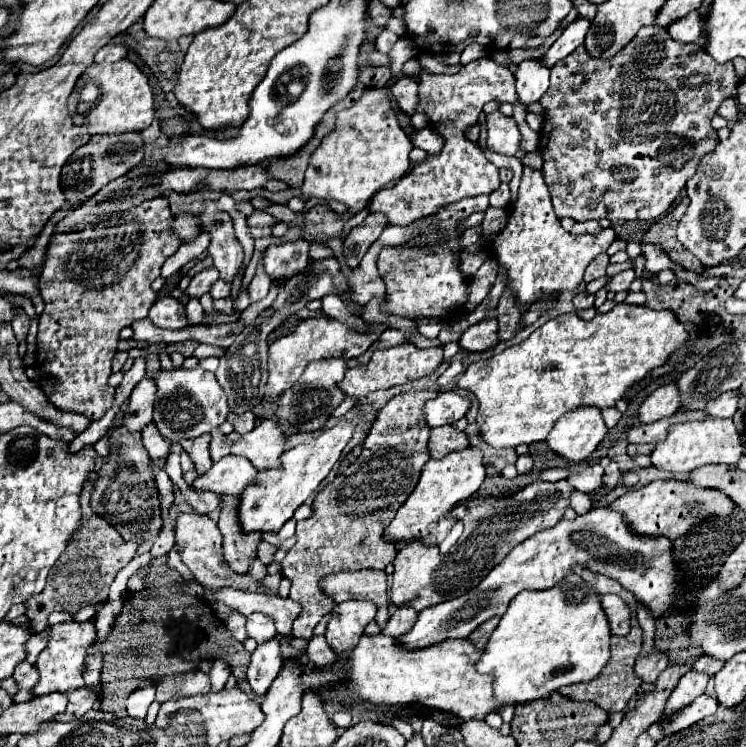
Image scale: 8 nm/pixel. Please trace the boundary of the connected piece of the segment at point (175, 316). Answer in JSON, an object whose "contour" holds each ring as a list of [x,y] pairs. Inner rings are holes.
{"contour":[[[162,297],[158,299],[148,313],[148,319],[162,329],[184,329],[190,325],[190,319],[186,315],[186,307],[174,299],[174,297]]]}

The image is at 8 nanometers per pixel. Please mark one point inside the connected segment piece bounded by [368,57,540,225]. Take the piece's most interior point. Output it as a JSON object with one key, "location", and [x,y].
{"location":[452,103]}

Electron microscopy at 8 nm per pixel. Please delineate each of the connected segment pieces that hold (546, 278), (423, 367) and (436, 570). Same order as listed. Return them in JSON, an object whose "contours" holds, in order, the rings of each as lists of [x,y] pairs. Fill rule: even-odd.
{"contours":[[[[524,167],[522,183],[516,201],[510,205],[510,215],[506,227],[492,239],[490,253],[496,255],[496,263],[506,269],[506,289],[516,297],[520,313],[526,313],[532,303],[536,303],[546,293],[572,291],[580,285],[584,269],[588,263],[616,239],[612,227],[604,229],[600,235],[583,234],[574,236],[562,229],[560,219],[552,211],[550,191],[544,183],[540,171]]],[[[402,343],[402,345],[396,345],[396,347],[388,347],[388,349],[376,349],[366,365],[350,363],[352,367],[348,367],[346,377],[338,383],[338,387],[342,389],[344,395],[348,395],[352,399],[362,399],[370,391],[390,389],[394,385],[404,385],[404,383],[414,381],[418,377],[430,375],[440,363],[442,363],[442,347],[418,349],[412,343]]],[[[564,479],[554,483],[534,481],[508,497],[478,497],[456,505],[452,509],[452,517],[464,523],[464,533],[448,555],[440,555],[438,547],[428,547],[420,541],[412,541],[398,551],[392,561],[392,603],[398,607],[410,605],[416,611],[422,611],[430,605],[464,595],[476,587],[516,545],[542,529],[554,527],[570,507],[570,491],[572,487]]]]}

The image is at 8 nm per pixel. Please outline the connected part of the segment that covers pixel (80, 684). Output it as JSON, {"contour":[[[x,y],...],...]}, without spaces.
{"contour":[[[84,621],[84,623],[58,623],[52,625],[48,631],[48,647],[38,655],[34,667],[38,669],[38,683],[32,687],[32,693],[36,697],[46,695],[46,693],[66,693],[68,695],[68,707],[64,713],[58,713],[58,717],[54,717],[54,721],[74,721],[80,719],[82,715],[86,715],[90,709],[94,709],[98,705],[98,695],[94,689],[86,687],[84,683],[84,663],[86,663],[86,655],[96,639],[96,629],[92,621]]]}

